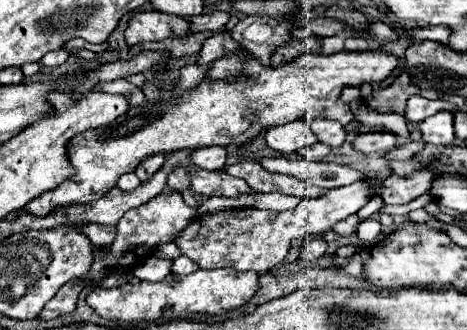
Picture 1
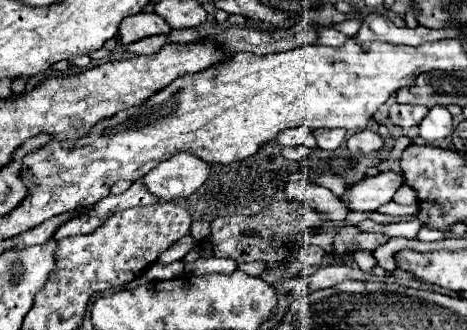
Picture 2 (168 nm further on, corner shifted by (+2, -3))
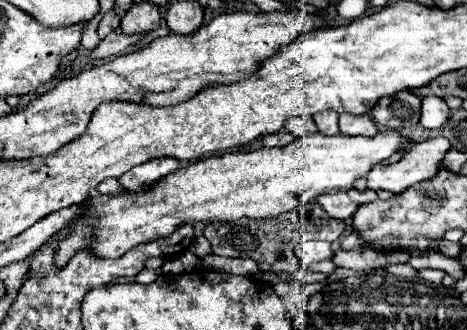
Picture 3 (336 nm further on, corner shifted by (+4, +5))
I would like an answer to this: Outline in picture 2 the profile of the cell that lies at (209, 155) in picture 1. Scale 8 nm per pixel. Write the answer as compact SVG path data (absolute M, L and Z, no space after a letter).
M181 152L169 160L163 160L157 168L153 168L153 172L149 172L149 176L143 178L143 182L159 200L169 202L197 192L209 174L209 162L197 160L197 156L189 152Z

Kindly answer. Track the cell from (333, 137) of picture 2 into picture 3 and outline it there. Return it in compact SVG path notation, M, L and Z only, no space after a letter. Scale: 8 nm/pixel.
M317 112L315 116L315 124L317 124L317 128L319 128L319 132L323 132L323 134L337 134L339 132L339 128L337 128L337 118L339 118L339 114L337 112Z

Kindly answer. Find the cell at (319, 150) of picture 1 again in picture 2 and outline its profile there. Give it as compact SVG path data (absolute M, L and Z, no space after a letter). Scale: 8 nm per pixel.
M295 146L295 148L283 148L281 154L291 162L303 162L313 154L313 150L305 148L305 146Z

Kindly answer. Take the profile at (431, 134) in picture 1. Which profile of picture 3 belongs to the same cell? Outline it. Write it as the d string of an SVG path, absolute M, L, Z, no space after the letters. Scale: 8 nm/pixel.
M425 96L421 98L421 124L423 128L441 128L449 116L449 106L443 102L443 98L437 96Z

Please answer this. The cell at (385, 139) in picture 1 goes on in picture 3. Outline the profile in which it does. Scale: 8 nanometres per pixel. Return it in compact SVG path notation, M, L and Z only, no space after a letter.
M341 114L339 116L339 130L343 134L361 134L361 136L373 136L377 132L377 126L375 122L367 116L367 114L361 114L361 116L353 116L353 114Z

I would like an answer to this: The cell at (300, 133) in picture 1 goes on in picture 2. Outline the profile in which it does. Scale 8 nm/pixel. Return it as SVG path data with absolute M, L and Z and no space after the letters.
M297 126L297 128L287 128L283 130L277 140L279 146L307 146L307 148L315 148L315 136L309 128L305 126Z

